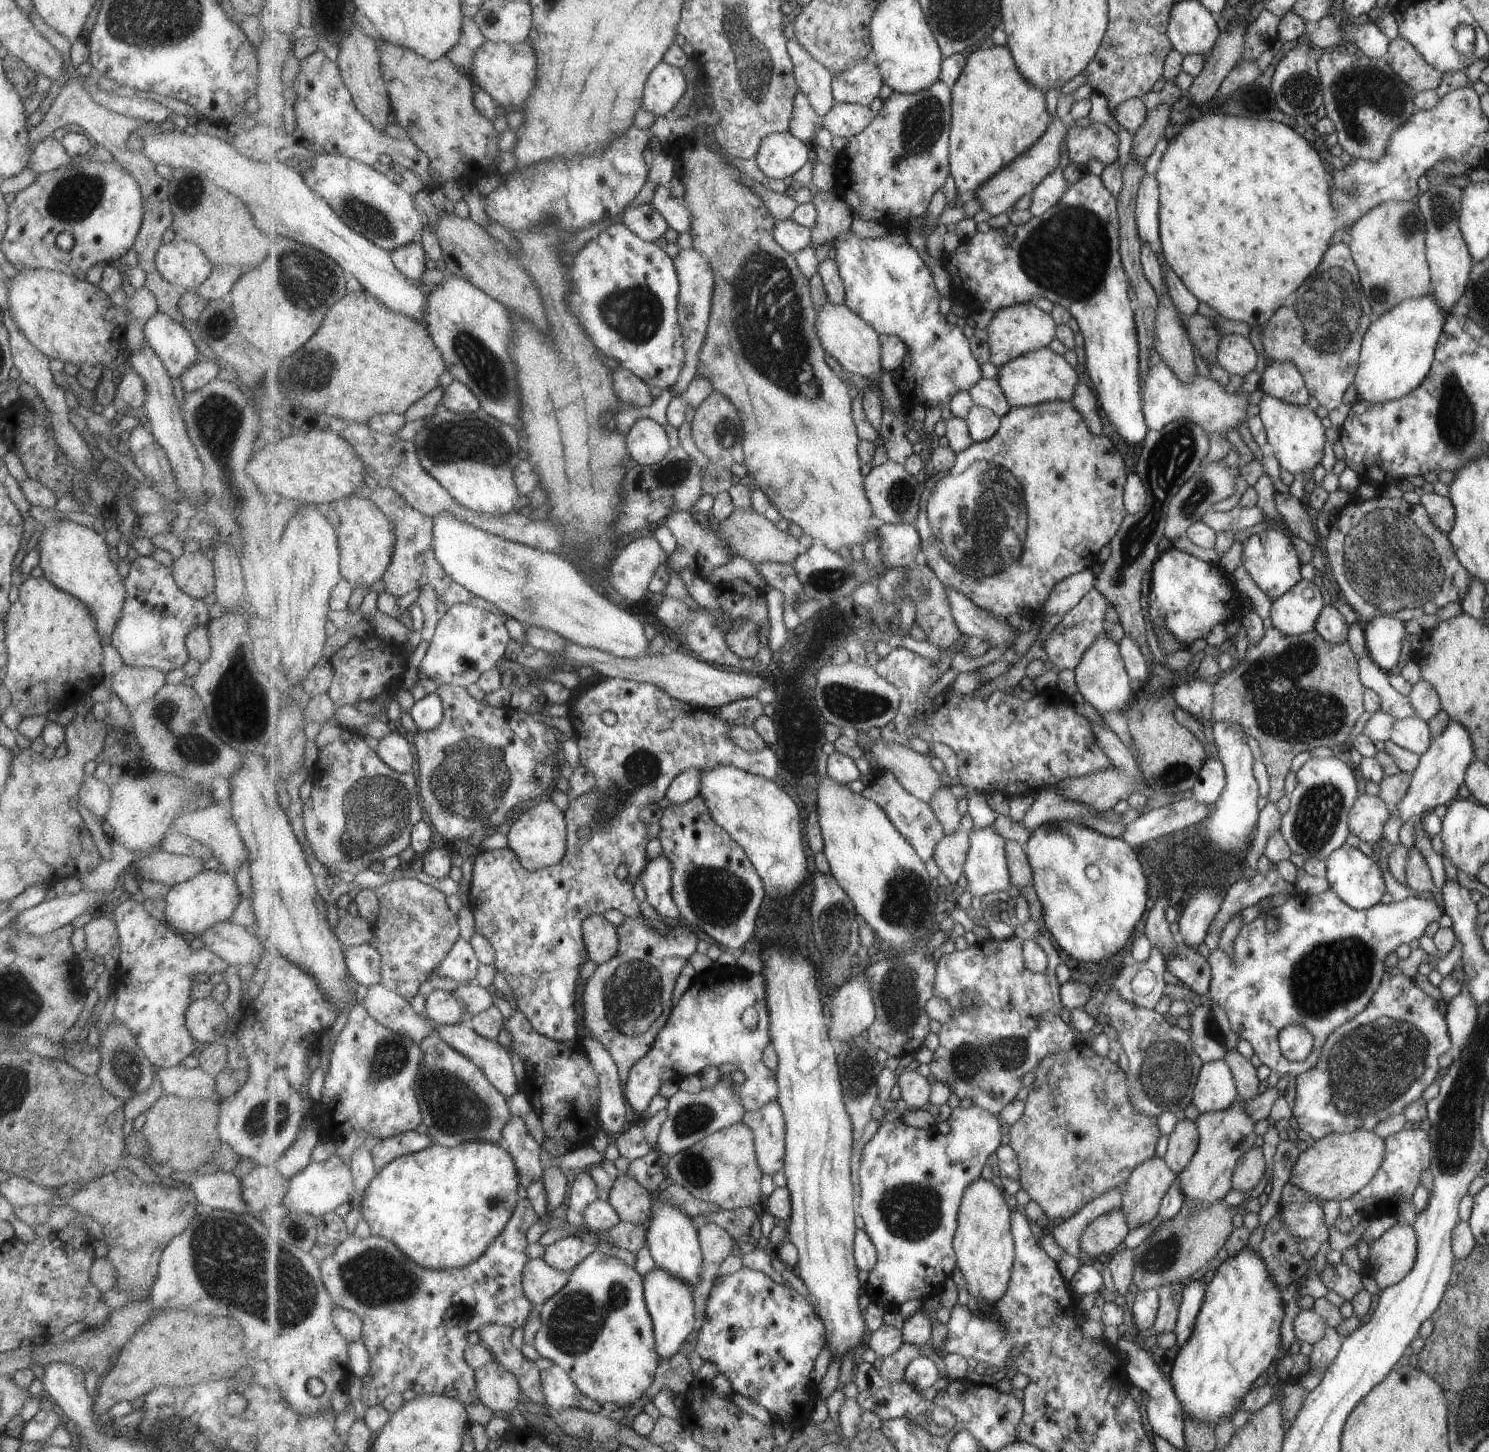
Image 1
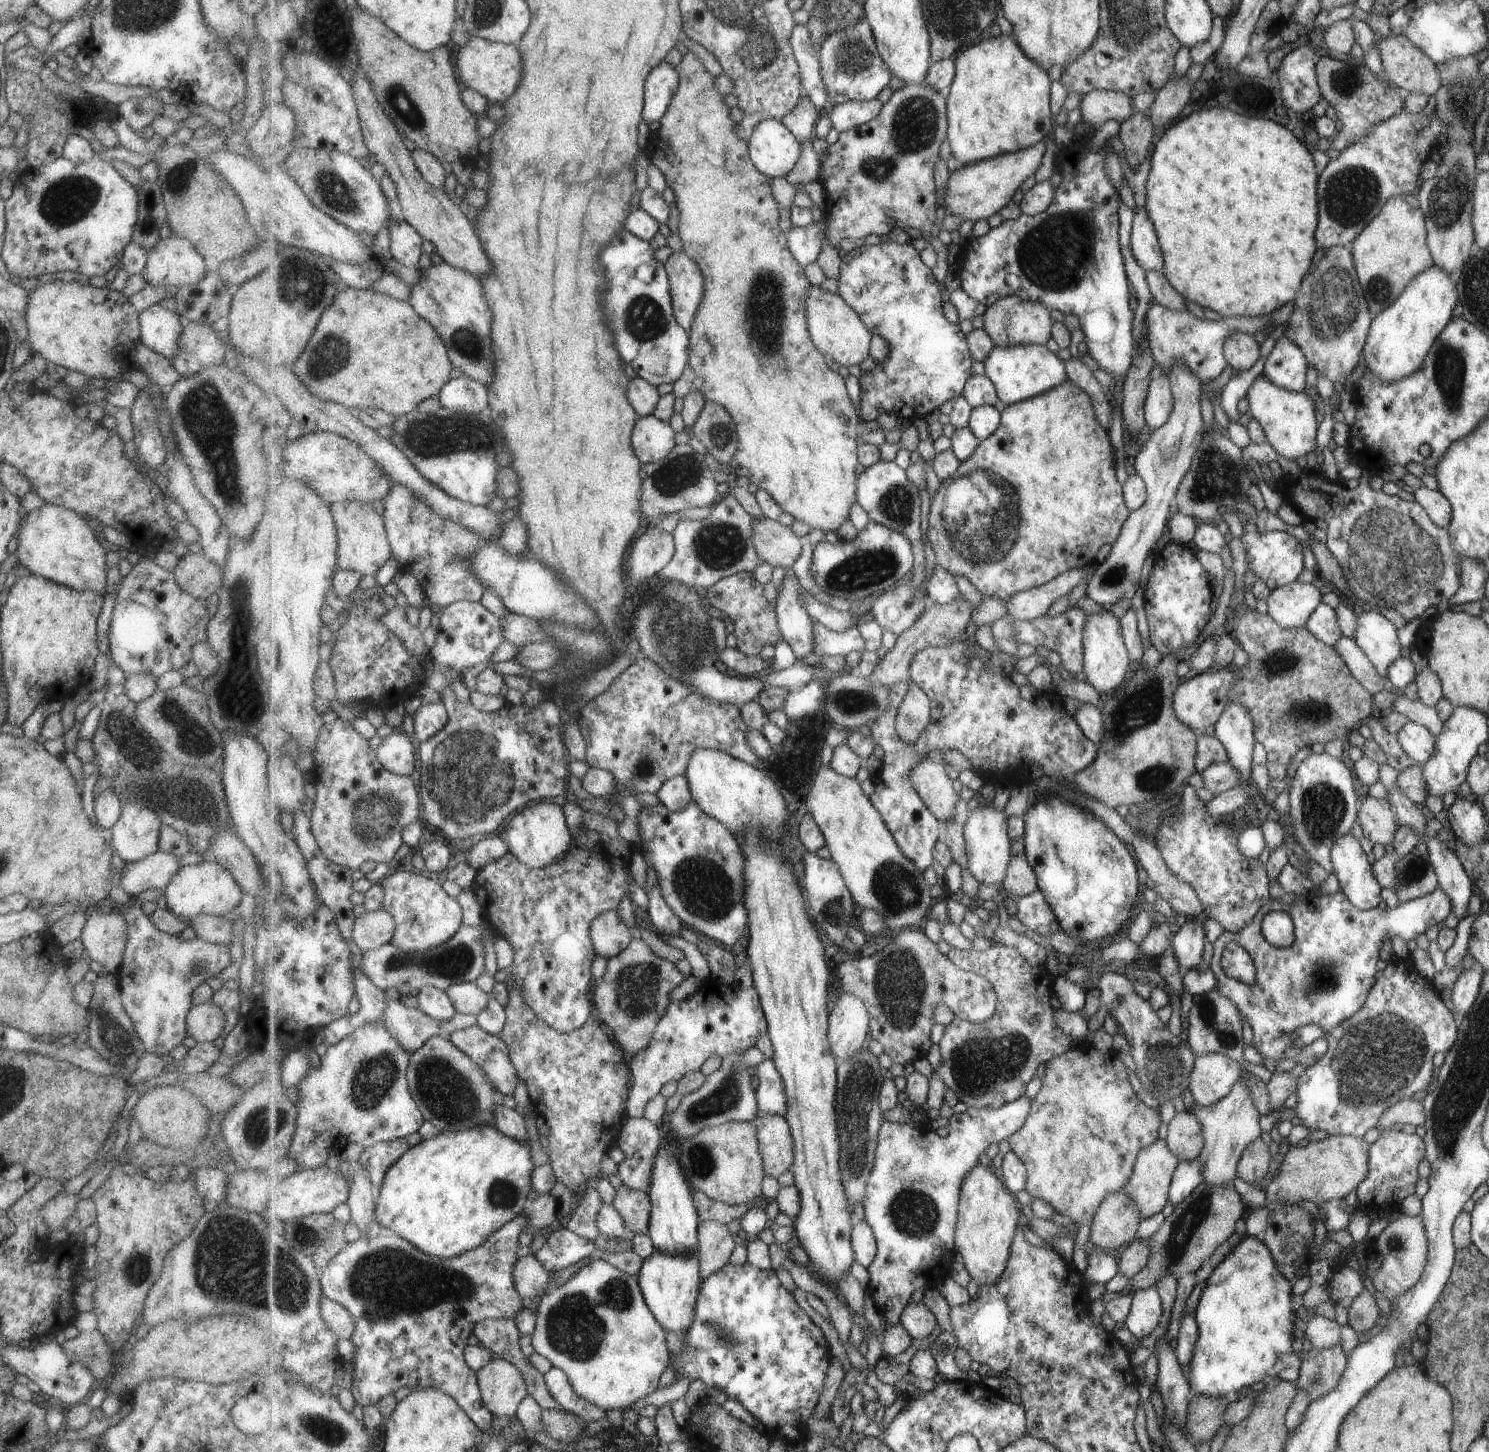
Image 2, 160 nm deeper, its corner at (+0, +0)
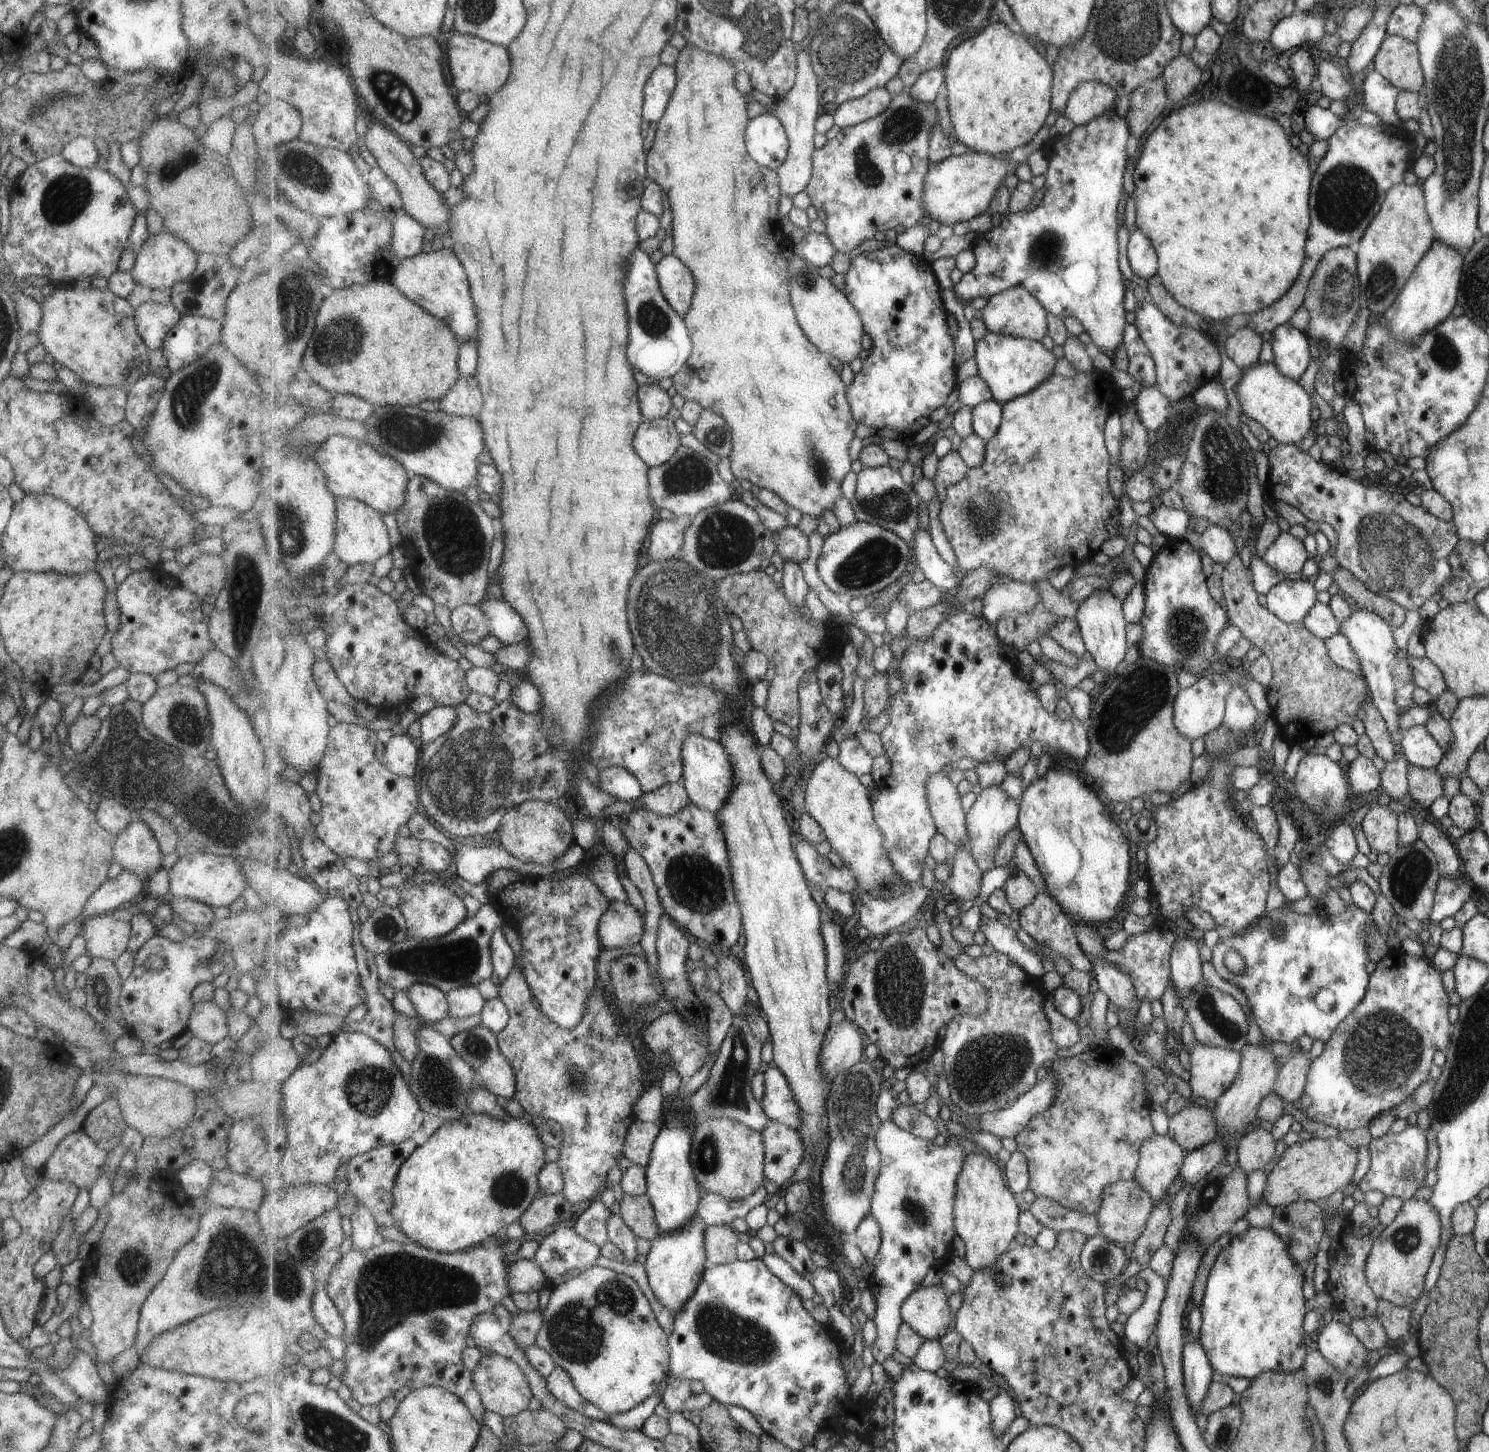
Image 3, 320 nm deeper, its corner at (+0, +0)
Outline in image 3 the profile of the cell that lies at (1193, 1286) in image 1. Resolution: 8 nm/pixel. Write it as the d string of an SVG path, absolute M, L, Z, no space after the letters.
M1198 1340L1184 1343L1182 1348L1182 1377L1184 1391L1190 1404L1191 1412L1197 1415L1212 1381L1214 1370Z

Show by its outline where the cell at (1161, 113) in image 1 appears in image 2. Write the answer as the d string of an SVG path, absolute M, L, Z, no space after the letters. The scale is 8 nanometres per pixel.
M1185 76L1169 78L1162 89L1155 92L1148 108L1148 117L1155 129L1171 123L1173 118L1177 119L1177 114L1189 100L1193 83Z

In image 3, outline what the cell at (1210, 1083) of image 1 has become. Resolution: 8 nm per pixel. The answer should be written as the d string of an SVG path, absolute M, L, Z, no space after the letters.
M1195 1044L1189 1051L1189 1071L1184 1075L1190 1086L1192 1098L1199 1096L1208 1102L1217 1101L1233 1084L1234 1078L1238 1074L1241 1058L1242 1052L1240 1051Z

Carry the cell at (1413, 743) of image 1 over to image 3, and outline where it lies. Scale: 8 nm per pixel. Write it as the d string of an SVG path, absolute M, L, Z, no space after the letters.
M1413 725L1402 733L1400 748L1407 764L1424 769L1436 767L1442 760L1442 747L1435 742L1425 725Z

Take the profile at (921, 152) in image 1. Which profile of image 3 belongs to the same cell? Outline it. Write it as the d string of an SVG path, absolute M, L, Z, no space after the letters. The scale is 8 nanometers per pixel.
M901 93L879 116L846 128L814 152L814 169L806 192L811 205L827 225L827 234L838 251L847 253L861 242L871 240L879 230L904 226L906 229L928 220L926 176L930 172L930 134L937 122L937 106Z

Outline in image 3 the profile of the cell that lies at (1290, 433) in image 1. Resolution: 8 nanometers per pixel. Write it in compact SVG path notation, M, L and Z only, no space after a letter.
M1259 361L1241 369L1241 378L1232 390L1240 412L1267 429L1268 436L1281 444L1299 446L1301 438L1311 426L1309 412L1314 412L1313 400L1295 379L1287 378L1273 361Z

